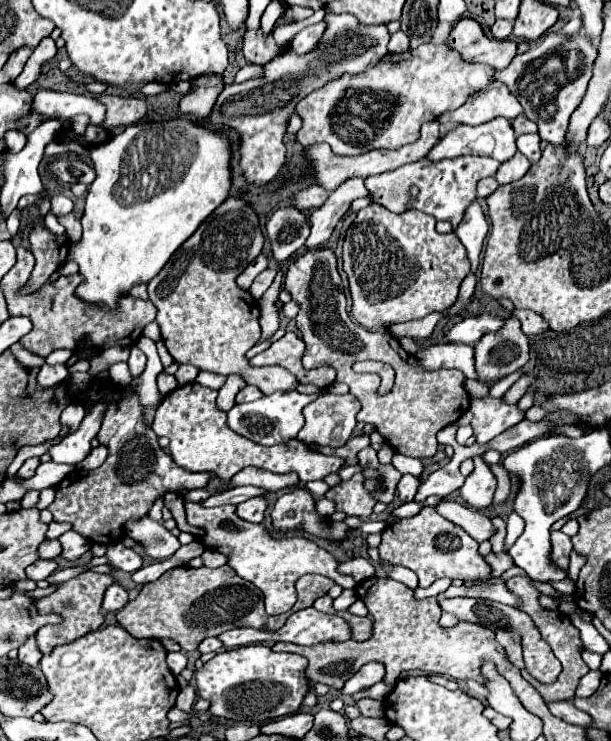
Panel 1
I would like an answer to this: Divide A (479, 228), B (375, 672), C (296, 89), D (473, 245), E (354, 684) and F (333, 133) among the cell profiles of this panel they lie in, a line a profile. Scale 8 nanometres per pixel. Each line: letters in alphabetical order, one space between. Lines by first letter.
A D
B E
C
F

